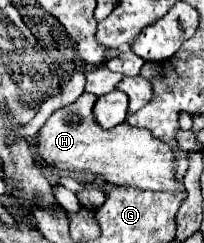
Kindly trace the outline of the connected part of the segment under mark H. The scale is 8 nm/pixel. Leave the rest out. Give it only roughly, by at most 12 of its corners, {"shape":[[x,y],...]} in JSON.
{"shape":[[82,94],[40,128],[38,158],[114,186],[176,190],[146,128],[94,122]]}

